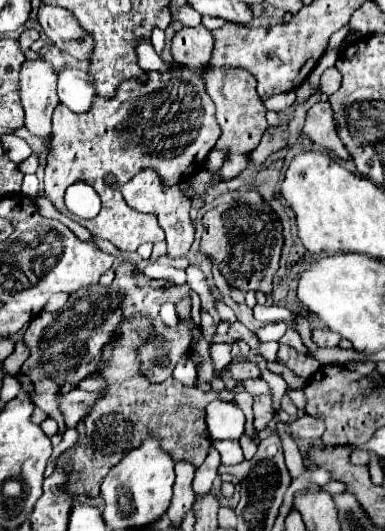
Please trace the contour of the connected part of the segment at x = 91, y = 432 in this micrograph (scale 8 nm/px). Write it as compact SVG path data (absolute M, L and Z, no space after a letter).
M133 314L129 318L125 318L119 324L119 334L115 334L115 338L103 346L101 350L101 360L99 360L99 370L95 372L97 378L103 378L107 382L105 390L101 390L101 396L95 400L95 406L91 406L87 418L83 418L79 422L79 426L75 428L79 434L79 442L77 446L65 450L59 458L57 458L57 466L65 466L65 474L69 476L67 486L63 488L67 494L85 494L87 498L97 498L99 496L99 486L103 482L103 478L107 476L107 472L119 464L119 460L123 460L127 456L127 452L131 452L135 446L141 446L145 438L155 436L161 442L161 450L165 450L167 454L171 454L173 462L191 462L195 468L199 468L207 456L207 450L211 446L211 436L207 432L205 426L205 406L219 398L219 400L233 400L233 394L243 391L244 388L239 383L233 392L201 392L199 388L187 388L181 382L177 382L175 378L167 378L165 382L149 382L149 378L141 372L141 358L139 358L139 348L145 346L147 336L153 334L153 324L149 316L143 314Z

